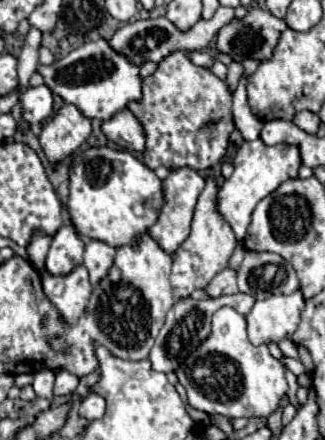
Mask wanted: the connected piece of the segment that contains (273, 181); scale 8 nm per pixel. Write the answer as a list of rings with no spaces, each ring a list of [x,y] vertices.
[[[257,139],[257,141],[245,141],[239,147],[239,151],[237,151],[237,155],[233,159],[235,171],[219,187],[219,191],[217,191],[217,203],[215,203],[217,213],[231,225],[237,241],[243,241],[255,205],[265,195],[273,193],[283,181],[297,177],[299,165],[301,165],[301,157],[299,157],[297,147],[293,147],[293,145],[283,145],[281,143],[277,147],[269,147],[269,145],[261,143],[261,139]]]

